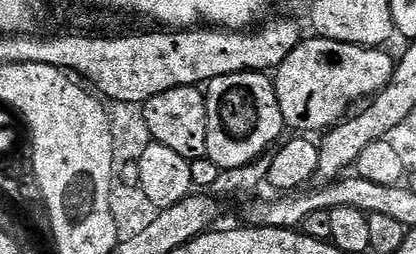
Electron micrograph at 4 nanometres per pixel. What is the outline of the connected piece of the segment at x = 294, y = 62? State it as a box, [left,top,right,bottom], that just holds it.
[273,35,395,135]

